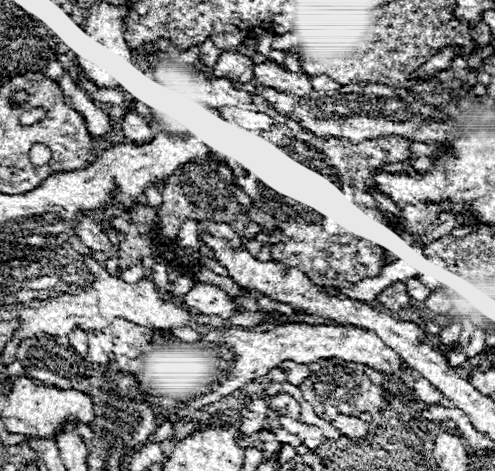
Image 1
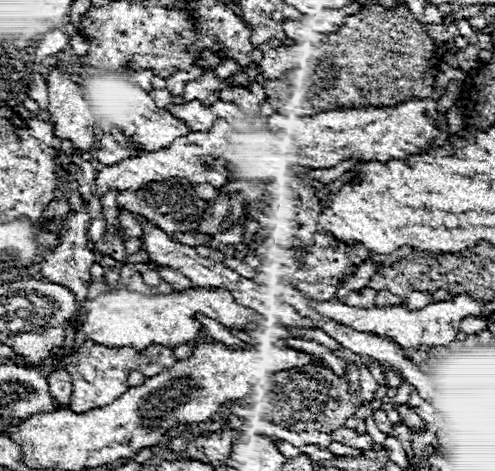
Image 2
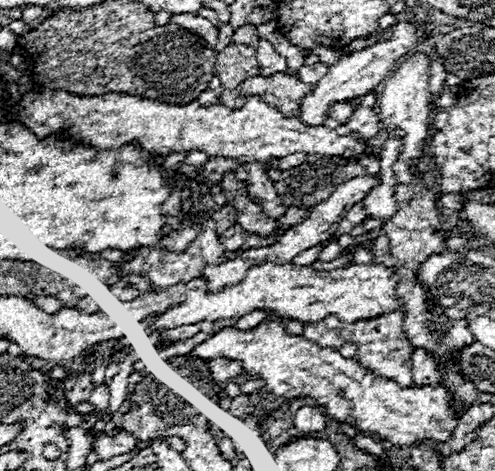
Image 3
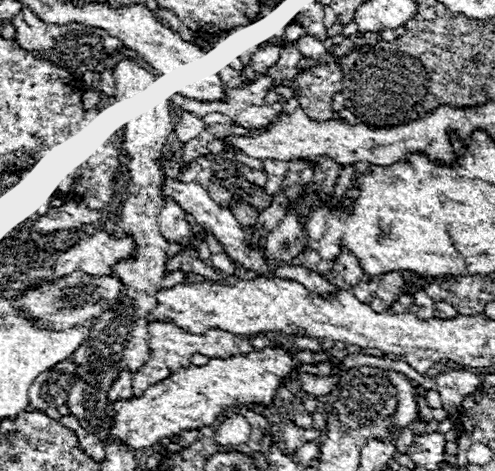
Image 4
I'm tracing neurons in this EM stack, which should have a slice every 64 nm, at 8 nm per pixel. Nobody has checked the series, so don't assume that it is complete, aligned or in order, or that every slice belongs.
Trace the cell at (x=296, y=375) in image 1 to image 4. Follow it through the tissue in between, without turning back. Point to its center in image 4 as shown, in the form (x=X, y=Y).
(x=315, y=385)

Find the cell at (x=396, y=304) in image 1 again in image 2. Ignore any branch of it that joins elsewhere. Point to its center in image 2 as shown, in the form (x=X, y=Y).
(x=366, y=299)

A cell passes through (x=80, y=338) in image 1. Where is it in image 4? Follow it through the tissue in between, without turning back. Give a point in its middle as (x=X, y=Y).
(x=121, y=389)

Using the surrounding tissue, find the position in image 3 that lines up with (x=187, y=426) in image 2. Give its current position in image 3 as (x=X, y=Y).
(x=298, y=402)

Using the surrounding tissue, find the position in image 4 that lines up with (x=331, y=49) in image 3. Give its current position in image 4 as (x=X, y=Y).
(x=208, y=41)

